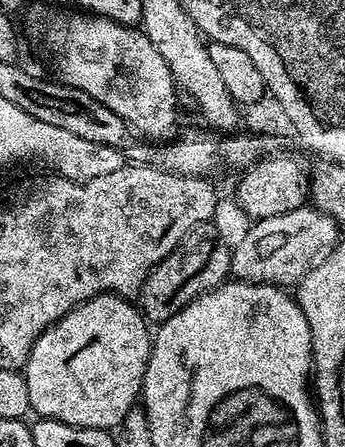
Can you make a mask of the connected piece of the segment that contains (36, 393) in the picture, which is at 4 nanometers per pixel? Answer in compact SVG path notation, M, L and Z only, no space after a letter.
M97 295L72 308L35 341L24 368L28 401L35 416L101 431L121 428L124 417L139 402L152 342L146 316L130 303L120 295Z

